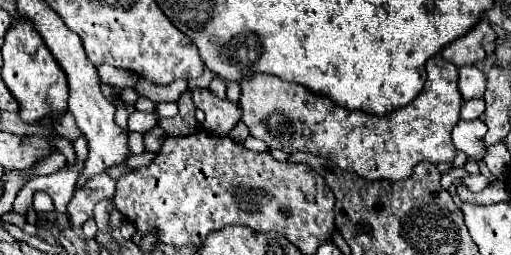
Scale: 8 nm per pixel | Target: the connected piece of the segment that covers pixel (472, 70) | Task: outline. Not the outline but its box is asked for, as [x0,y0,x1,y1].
[458,66,486,100]

